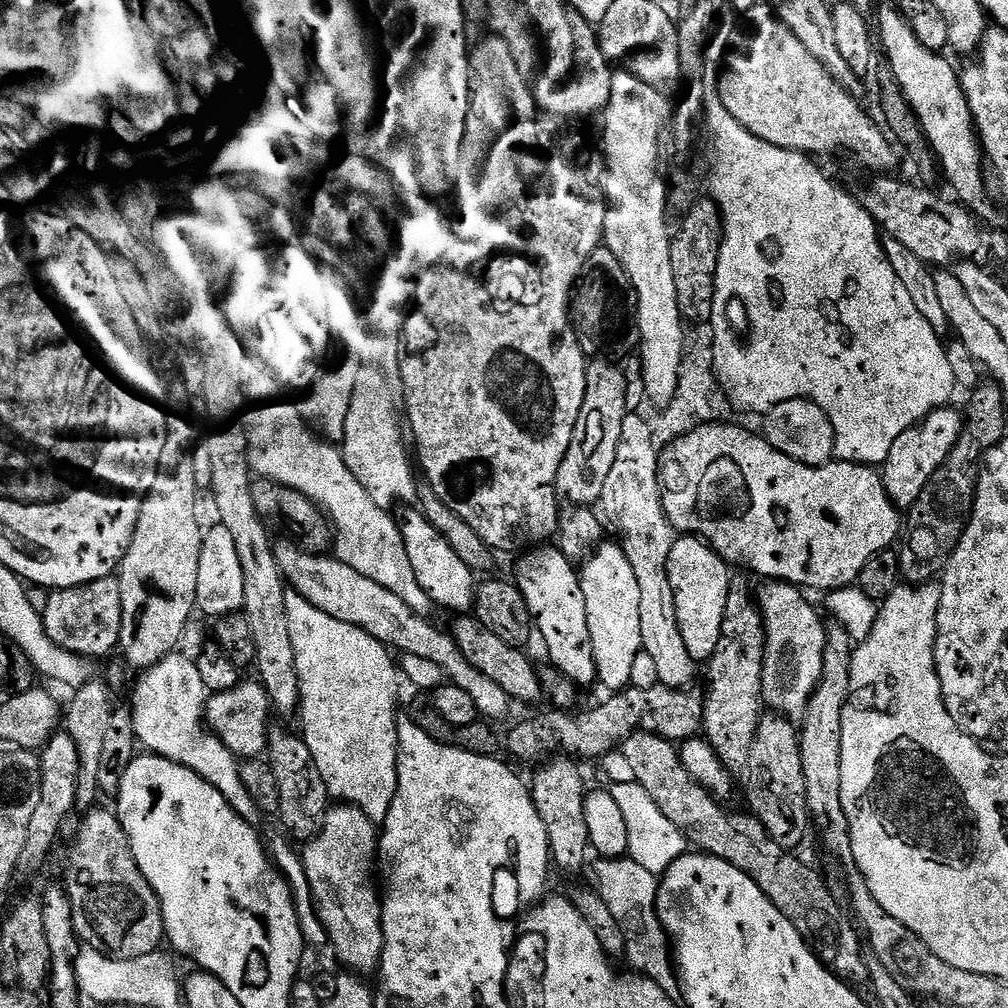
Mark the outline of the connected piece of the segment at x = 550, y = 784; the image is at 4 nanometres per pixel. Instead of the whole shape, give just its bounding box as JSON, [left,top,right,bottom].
[530,758,590,872]

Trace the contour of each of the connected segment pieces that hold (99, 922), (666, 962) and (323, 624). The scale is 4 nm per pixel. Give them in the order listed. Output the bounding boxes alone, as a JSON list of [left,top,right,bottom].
[[66,806,165,960],[596,858,678,993],[281,578,400,825]]

